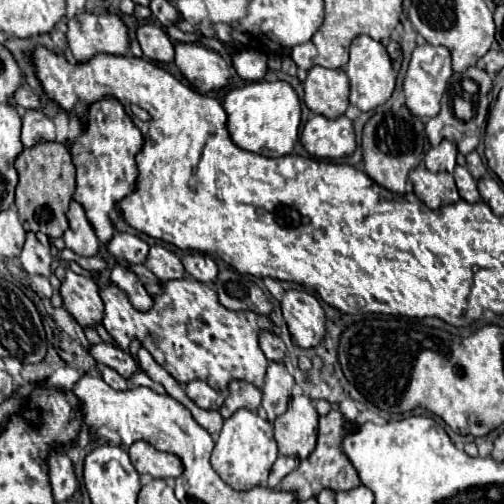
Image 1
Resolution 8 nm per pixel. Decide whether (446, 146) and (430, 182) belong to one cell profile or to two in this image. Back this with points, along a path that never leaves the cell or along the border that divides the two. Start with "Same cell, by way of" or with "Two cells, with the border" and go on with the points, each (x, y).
Two cells, with the border (423, 163), (424, 166), (426, 166), (426, 168), (431, 173), (447, 172), (453, 174)

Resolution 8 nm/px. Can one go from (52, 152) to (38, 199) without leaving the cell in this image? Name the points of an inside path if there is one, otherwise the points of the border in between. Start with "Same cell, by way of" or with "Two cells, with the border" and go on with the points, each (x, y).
Same cell, by way of (53, 173)

